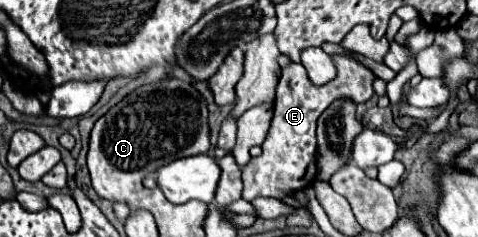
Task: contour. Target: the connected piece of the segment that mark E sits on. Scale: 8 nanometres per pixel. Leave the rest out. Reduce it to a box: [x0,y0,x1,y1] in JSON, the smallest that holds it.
[243,55,375,201]

